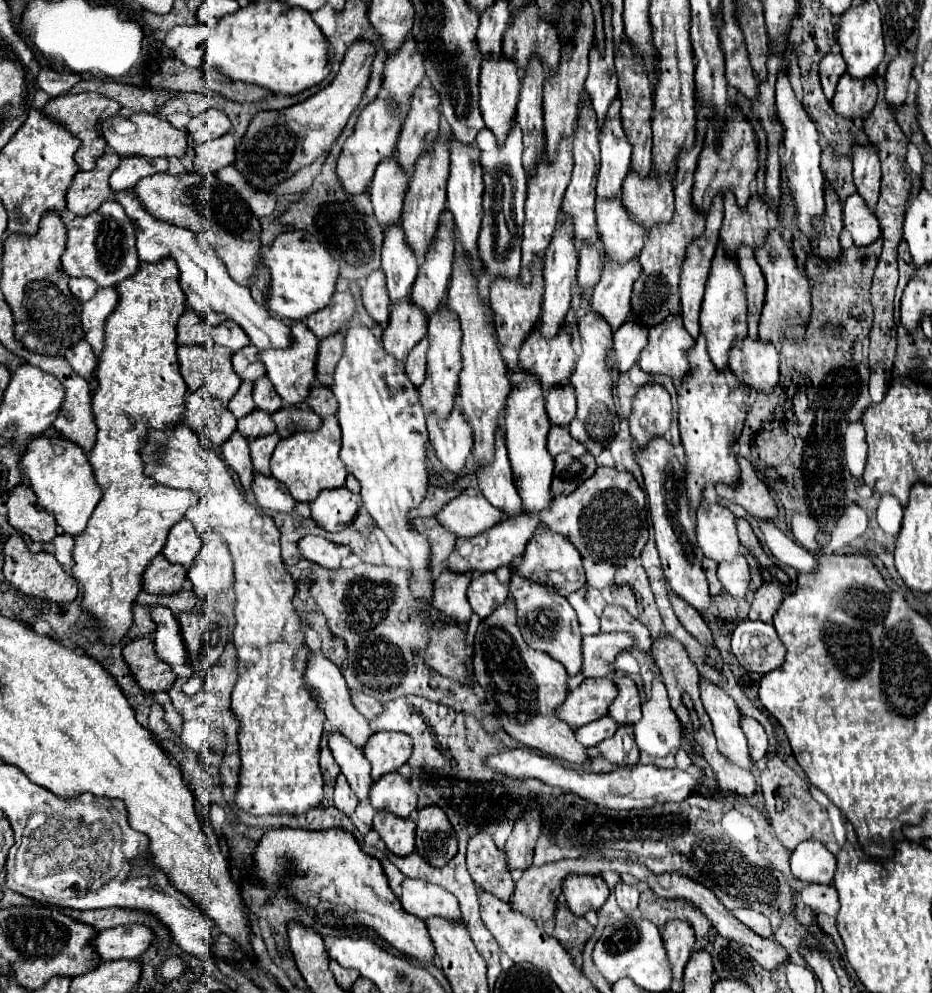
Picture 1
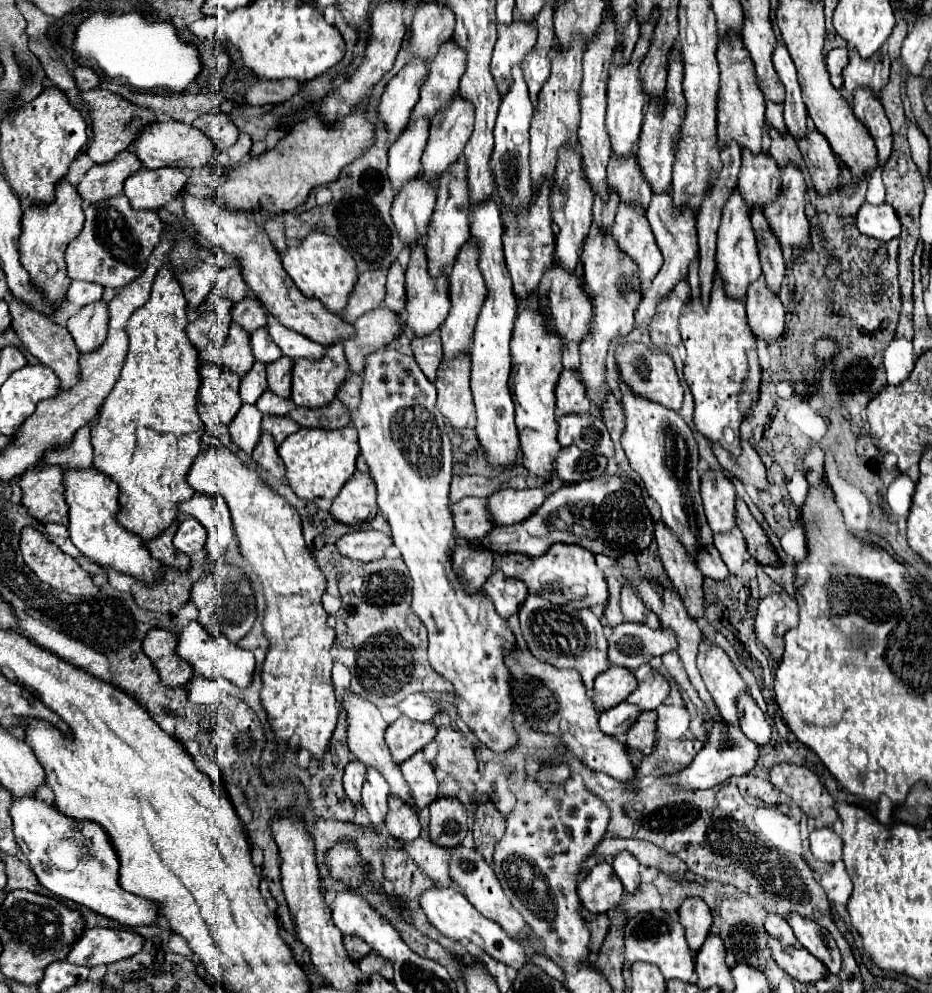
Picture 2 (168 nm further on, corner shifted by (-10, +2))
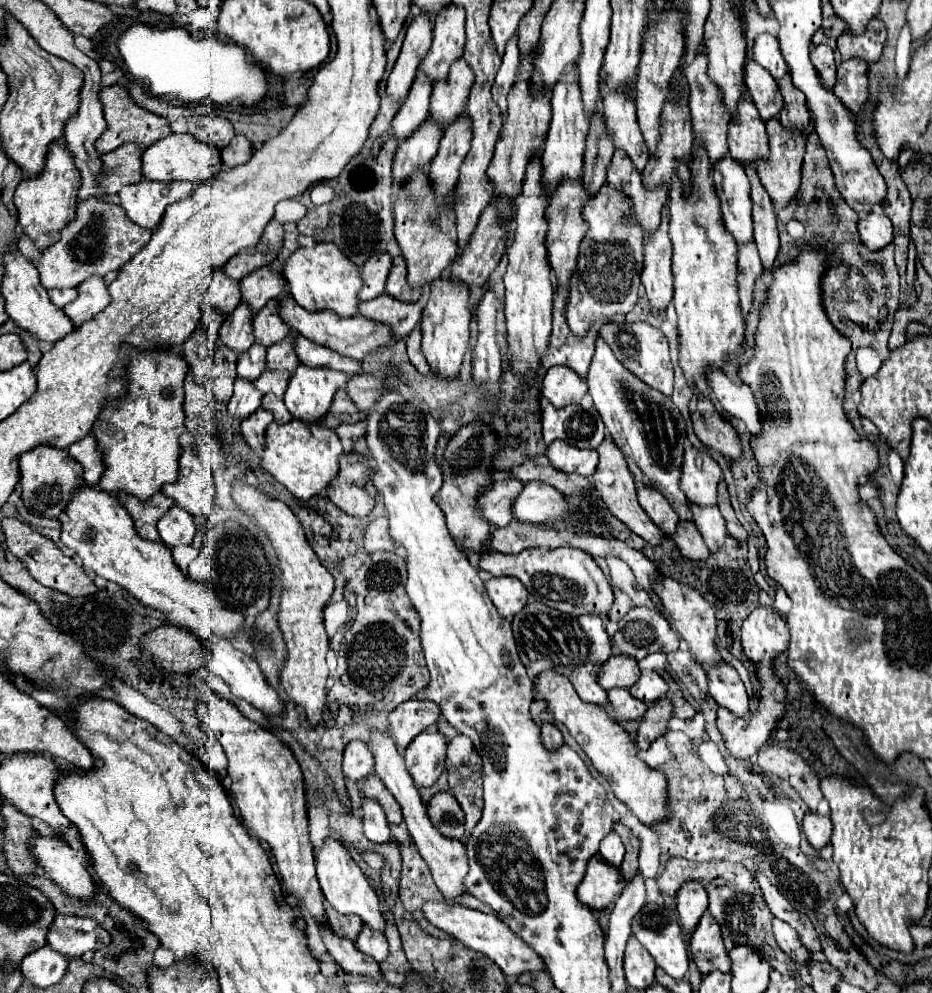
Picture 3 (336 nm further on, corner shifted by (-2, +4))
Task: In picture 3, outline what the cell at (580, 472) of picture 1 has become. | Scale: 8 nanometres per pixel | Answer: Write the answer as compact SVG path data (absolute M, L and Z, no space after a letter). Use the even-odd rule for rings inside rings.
M556 440L548 446L548 458L552 464L566 472L566 474L582 474L582 476L592 476L598 464L598 452L596 450L578 450L572 448L564 440Z

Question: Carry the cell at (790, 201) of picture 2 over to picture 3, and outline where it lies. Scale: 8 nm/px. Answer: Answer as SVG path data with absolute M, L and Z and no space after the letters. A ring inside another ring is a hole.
M772 118L766 122L766 132L770 138L770 154L766 160L760 160L758 166L758 176L768 190L772 202L782 208L788 200L794 198L798 186L800 186L800 168L802 168L802 156L806 150L806 136L804 132L794 132L790 128L784 128L778 118Z

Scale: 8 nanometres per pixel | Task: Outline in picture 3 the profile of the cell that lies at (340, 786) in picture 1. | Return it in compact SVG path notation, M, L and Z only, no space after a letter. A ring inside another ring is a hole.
M362 740L348 742L344 750L342 770L348 780L356 780L356 782L362 782L362 778L372 772L372 752L368 752L366 742Z

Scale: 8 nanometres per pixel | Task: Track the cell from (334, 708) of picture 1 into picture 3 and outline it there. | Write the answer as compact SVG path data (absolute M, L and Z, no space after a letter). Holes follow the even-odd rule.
M374 732L372 734L372 740L368 742L374 758L376 758L376 766L374 766L374 772L380 776L380 780L384 782L384 786L390 790L390 794L398 800L398 804L402 806L402 812L404 812L404 824L418 848L418 852L422 854L424 862L430 866L432 870L432 876L434 876L434 882L436 886L440 888L440 892L444 894L446 900L454 900L456 896L464 894L466 888L462 884L464 876L468 874L468 862L466 862L466 852L464 852L464 844L460 840L454 840L454 838L446 838L446 836L440 836L440 832L436 832L436 828L432 826L428 814L426 814L426 804L422 802L420 798L420 792L418 788L414 786L414 780L410 776L410 772L406 770L406 764L404 764L404 756L396 750L396 744L390 736L386 734L380 734L380 732Z

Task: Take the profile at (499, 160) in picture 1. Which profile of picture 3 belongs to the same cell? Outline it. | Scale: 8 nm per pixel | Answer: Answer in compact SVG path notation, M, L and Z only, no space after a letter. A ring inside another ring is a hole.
M514 36L514 38L508 40L508 44L506 44L506 52L504 52L502 64L500 64L500 68L498 68L494 86L492 86L492 98L494 98L494 102L500 106L502 112L506 112L506 98L508 98L508 92L510 92L514 80L516 80L518 56L520 56L520 50L516 48L516 36Z

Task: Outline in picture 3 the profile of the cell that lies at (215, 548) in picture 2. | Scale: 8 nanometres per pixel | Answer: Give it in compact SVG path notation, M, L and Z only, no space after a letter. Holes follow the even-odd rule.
M182 448L180 452L178 480L174 484L164 484L160 490L174 498L176 504L186 508L190 514L202 514L204 518L212 516L212 474L202 466L200 458L190 448Z

